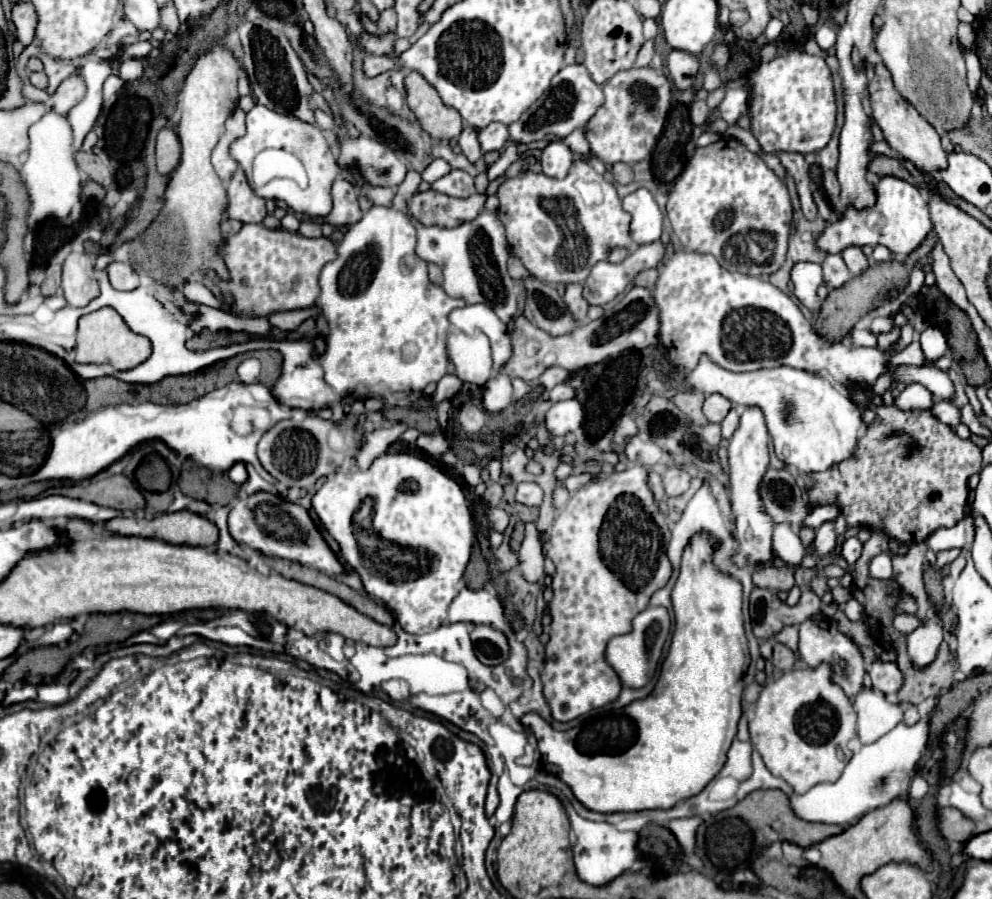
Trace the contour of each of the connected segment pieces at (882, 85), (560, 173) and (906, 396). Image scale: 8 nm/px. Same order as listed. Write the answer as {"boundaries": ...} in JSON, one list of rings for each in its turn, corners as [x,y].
{"boundaries":[[[[880,61],[874,65],[874,73],[870,77],[868,83],[868,95],[870,95],[870,107],[872,107],[872,117],[874,121],[880,125],[884,139],[890,143],[890,147],[894,151],[898,151],[904,159],[912,161],[918,169],[932,173],[936,169],[944,169],[946,167],[946,151],[940,145],[940,135],[936,133],[936,129],[914,109],[914,105],[910,105],[910,101],[906,101],[896,89],[894,89],[894,81],[890,77],[890,71],[886,69],[886,65]]],[[[552,141],[542,149],[540,165],[542,165],[542,173],[548,177],[556,177],[556,179],[566,177],[572,163],[574,163],[574,153],[564,141]]],[[[910,383],[896,397],[896,405],[900,409],[932,409],[934,395],[920,383]]]]}

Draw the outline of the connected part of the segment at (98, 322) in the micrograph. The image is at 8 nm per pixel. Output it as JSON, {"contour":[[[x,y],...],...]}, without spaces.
{"contour":[[[102,307],[94,313],[82,315],[78,323],[78,341],[76,341],[76,361],[78,363],[108,363],[118,371],[134,369],[142,361],[146,361],[152,353],[152,345],[146,337],[130,331],[130,327],[122,321],[116,309]]]}

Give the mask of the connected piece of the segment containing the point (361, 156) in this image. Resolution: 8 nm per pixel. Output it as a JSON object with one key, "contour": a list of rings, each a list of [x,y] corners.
{"contour":[[[344,137],[340,143],[340,157],[338,163],[348,169],[352,163],[358,163],[364,171],[364,177],[372,185],[388,185],[396,187],[406,177],[406,165],[402,159],[388,147],[380,145],[374,139],[368,137]]]}

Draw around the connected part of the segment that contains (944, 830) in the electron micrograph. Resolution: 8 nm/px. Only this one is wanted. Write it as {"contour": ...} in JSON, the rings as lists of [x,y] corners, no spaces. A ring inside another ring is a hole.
{"contour":[[[938,807],[938,823],[940,833],[946,839],[956,839],[964,843],[974,835],[974,823],[954,807]]]}

